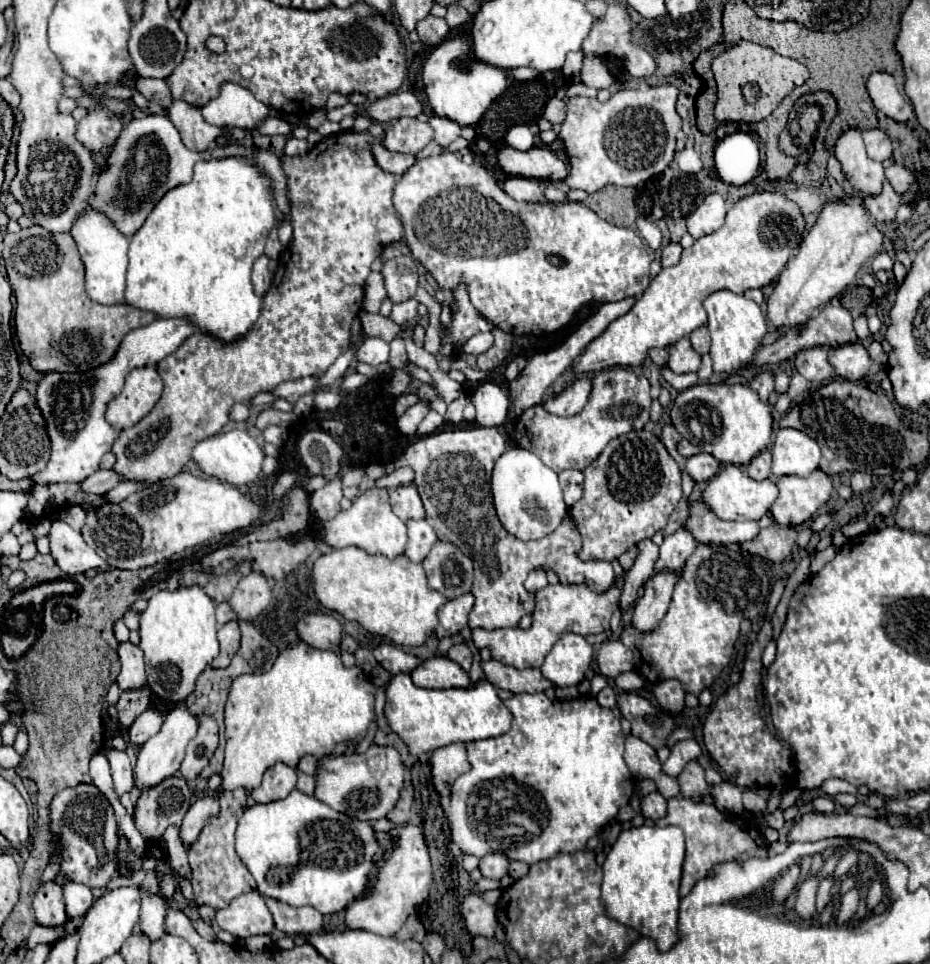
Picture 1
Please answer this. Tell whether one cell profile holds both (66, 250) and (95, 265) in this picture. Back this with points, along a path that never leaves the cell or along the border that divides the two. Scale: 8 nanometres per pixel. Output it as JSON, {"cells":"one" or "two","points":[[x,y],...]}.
{"cells":"two","points":[[70,233],[76,241],[82,262],[84,263],[85,289],[88,298],[92,302],[103,305],[120,305],[125,303]]}

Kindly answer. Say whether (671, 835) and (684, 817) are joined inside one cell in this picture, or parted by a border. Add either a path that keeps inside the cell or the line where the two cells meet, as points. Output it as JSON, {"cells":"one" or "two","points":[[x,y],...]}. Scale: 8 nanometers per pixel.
{"cells":"two","points":[[656,824],[661,826],[679,826],[684,831],[685,858],[682,866],[682,877],[679,891],[681,897]]}

